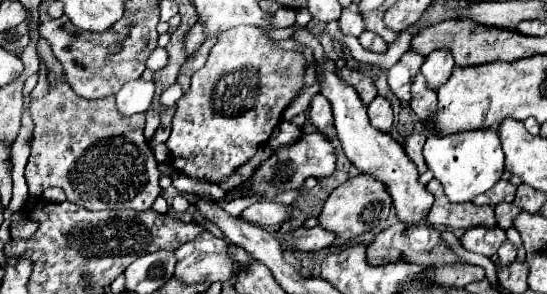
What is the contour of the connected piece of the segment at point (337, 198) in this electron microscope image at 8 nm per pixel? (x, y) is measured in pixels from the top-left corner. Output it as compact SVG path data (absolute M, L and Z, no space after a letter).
M359 174L357 178L343 182L331 192L317 218L317 224L327 232L333 232L339 244L347 244L361 234L373 232L381 222L387 220L389 212L391 212L391 198L385 192L385 186L367 174Z

